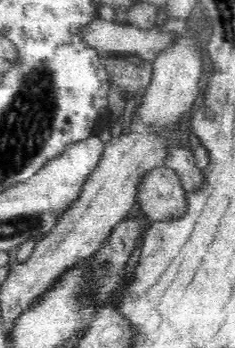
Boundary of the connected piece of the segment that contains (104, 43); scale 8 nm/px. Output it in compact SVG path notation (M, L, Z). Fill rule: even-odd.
M96 18L84 30L85 41L102 54L122 53L153 62L158 53L172 42L172 35L154 29L141 29L129 23Z

